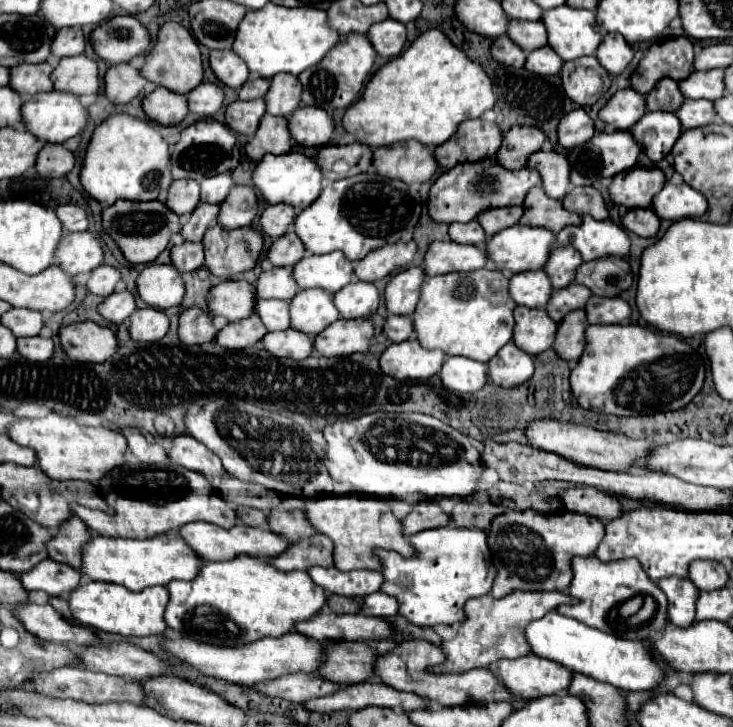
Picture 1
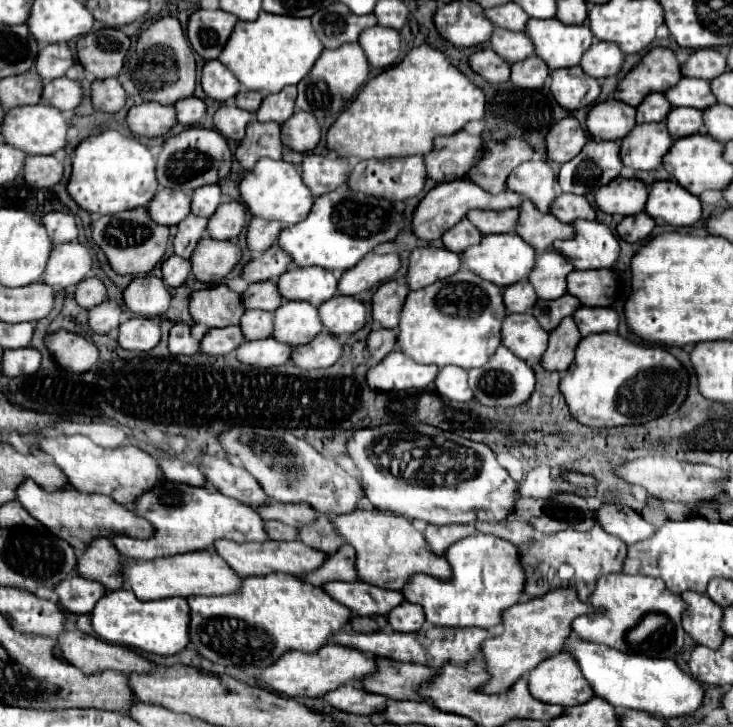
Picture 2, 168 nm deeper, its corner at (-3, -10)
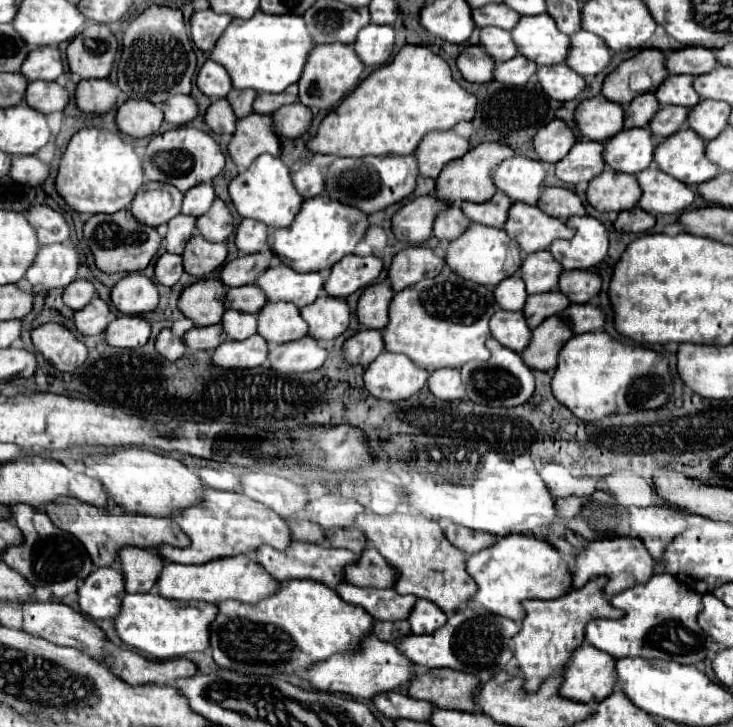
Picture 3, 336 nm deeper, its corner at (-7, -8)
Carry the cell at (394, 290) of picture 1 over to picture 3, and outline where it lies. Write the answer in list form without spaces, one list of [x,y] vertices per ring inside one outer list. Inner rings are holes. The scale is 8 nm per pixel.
[[[379,282],[363,290],[357,304],[357,318],[363,326],[383,330],[389,324],[389,304],[395,292],[389,282]]]

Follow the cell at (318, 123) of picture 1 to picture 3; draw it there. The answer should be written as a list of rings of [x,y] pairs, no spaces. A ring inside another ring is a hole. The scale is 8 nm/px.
[[[301,102],[289,104],[289,106],[273,112],[275,132],[279,136],[291,138],[291,140],[301,138],[311,128],[311,122],[313,122],[313,112],[309,108],[305,108]]]

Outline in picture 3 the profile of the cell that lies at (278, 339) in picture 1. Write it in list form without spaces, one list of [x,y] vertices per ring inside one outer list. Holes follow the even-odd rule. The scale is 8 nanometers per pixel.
[[[255,334],[247,340],[227,340],[213,356],[213,362],[221,368],[255,368],[261,366],[269,356],[269,344],[263,336]]]

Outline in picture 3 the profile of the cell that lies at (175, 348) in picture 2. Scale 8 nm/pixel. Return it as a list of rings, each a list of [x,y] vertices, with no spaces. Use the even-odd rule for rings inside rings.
[[[171,328],[161,330],[161,334],[159,334],[157,340],[155,340],[155,348],[157,348],[157,352],[159,352],[163,358],[167,358],[167,360],[177,360],[177,358],[181,358],[181,356],[185,354],[185,350],[187,350],[183,338],[175,336],[175,334],[171,332]]]

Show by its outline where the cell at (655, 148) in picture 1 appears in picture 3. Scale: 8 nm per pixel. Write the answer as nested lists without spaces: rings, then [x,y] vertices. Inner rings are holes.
[[[649,128],[621,130],[605,142],[605,164],[617,172],[637,174],[651,164],[655,146],[657,142]]]

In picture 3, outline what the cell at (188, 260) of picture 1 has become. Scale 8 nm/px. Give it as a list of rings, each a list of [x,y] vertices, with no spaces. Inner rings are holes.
[[[161,254],[155,264],[155,274],[159,284],[163,286],[175,286],[183,274],[183,256],[179,254]]]

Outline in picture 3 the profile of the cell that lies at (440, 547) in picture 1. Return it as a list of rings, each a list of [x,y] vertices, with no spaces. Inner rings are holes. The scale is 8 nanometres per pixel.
[[[513,534],[499,538],[493,546],[467,556],[467,572],[477,584],[475,596],[467,604],[483,606],[487,612],[511,620],[523,620],[523,600],[557,598],[571,588],[567,562],[545,540],[529,534]]]

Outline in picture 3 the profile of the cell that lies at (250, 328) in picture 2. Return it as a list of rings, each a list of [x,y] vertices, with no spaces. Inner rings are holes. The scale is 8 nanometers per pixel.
[[[229,310],[229,312],[225,312],[221,324],[223,324],[229,340],[245,340],[245,338],[257,334],[257,314]]]

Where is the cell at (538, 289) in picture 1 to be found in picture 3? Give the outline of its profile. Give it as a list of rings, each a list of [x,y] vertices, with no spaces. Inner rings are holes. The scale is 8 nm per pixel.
[[[519,272],[515,276],[509,276],[495,288],[495,300],[503,310],[523,310],[527,296],[529,294]]]

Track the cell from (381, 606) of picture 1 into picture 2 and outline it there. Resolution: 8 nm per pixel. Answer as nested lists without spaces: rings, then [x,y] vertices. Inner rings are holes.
[[[403,602],[401,606],[397,606],[395,610],[389,612],[387,620],[389,620],[391,628],[397,632],[417,632],[425,624],[427,618],[425,618],[425,612],[421,610],[421,606]]]

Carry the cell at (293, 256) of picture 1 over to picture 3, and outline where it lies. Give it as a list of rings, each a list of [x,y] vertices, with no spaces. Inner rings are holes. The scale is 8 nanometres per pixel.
[[[271,250],[259,252],[259,254],[247,254],[247,256],[239,256],[231,262],[227,262],[221,270],[221,282],[227,286],[245,286],[245,284],[253,284],[257,280],[257,276],[261,272],[265,272],[265,268],[271,266],[271,262],[275,260],[275,254]]]

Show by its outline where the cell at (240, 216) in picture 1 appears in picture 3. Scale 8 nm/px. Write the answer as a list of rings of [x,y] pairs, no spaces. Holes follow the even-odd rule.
[[[215,200],[213,206],[209,208],[209,212],[201,218],[197,218],[197,230],[209,240],[209,242],[225,242],[233,230],[233,216],[227,208],[227,204],[223,200]]]

